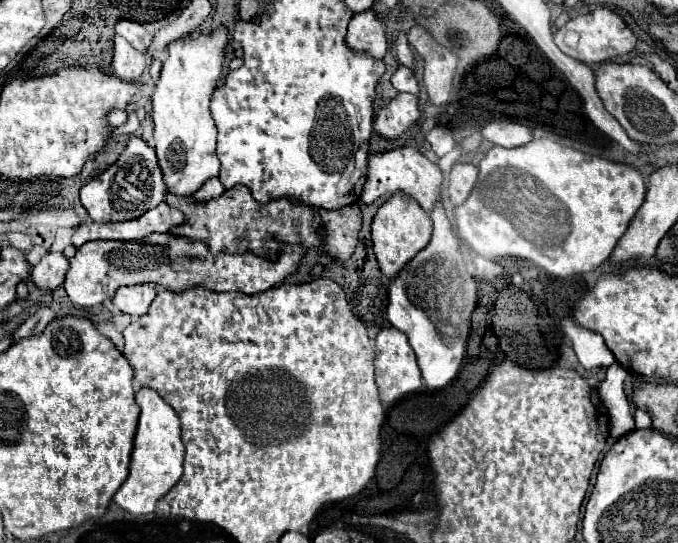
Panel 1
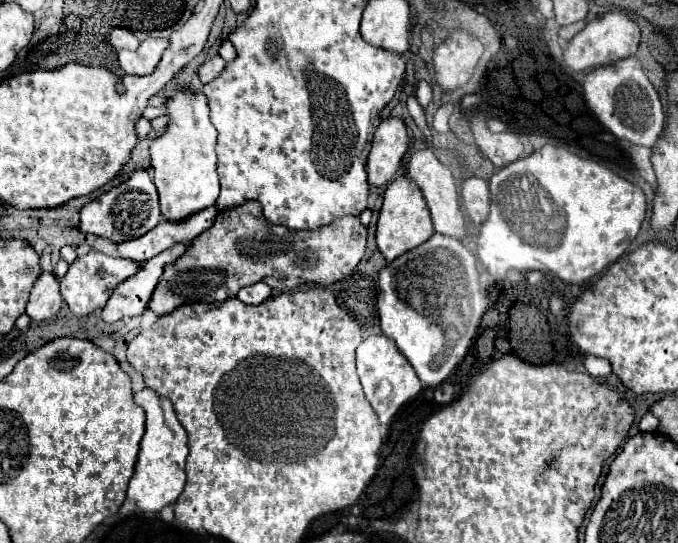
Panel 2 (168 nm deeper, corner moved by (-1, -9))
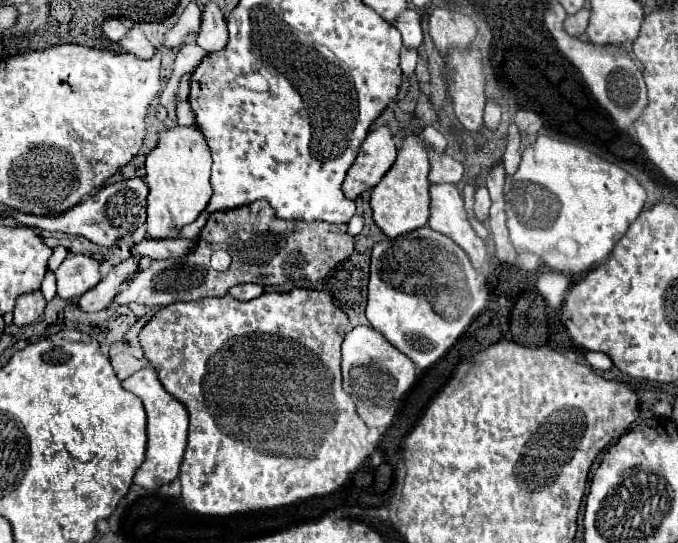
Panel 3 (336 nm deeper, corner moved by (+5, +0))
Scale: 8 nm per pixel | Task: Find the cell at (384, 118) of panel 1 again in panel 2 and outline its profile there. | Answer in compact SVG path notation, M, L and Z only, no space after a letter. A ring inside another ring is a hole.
M394 117L384 119L374 133L372 149L366 163L368 185L372 187L386 185L398 173L406 151L408 151L408 133L404 121Z

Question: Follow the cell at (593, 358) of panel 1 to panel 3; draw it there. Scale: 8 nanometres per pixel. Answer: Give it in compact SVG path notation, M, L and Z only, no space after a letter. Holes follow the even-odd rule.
M586 352L586 360L588 360L590 366L596 368L596 370L608 370L608 368L612 366L610 358L608 358L606 354L602 354L602 352Z

